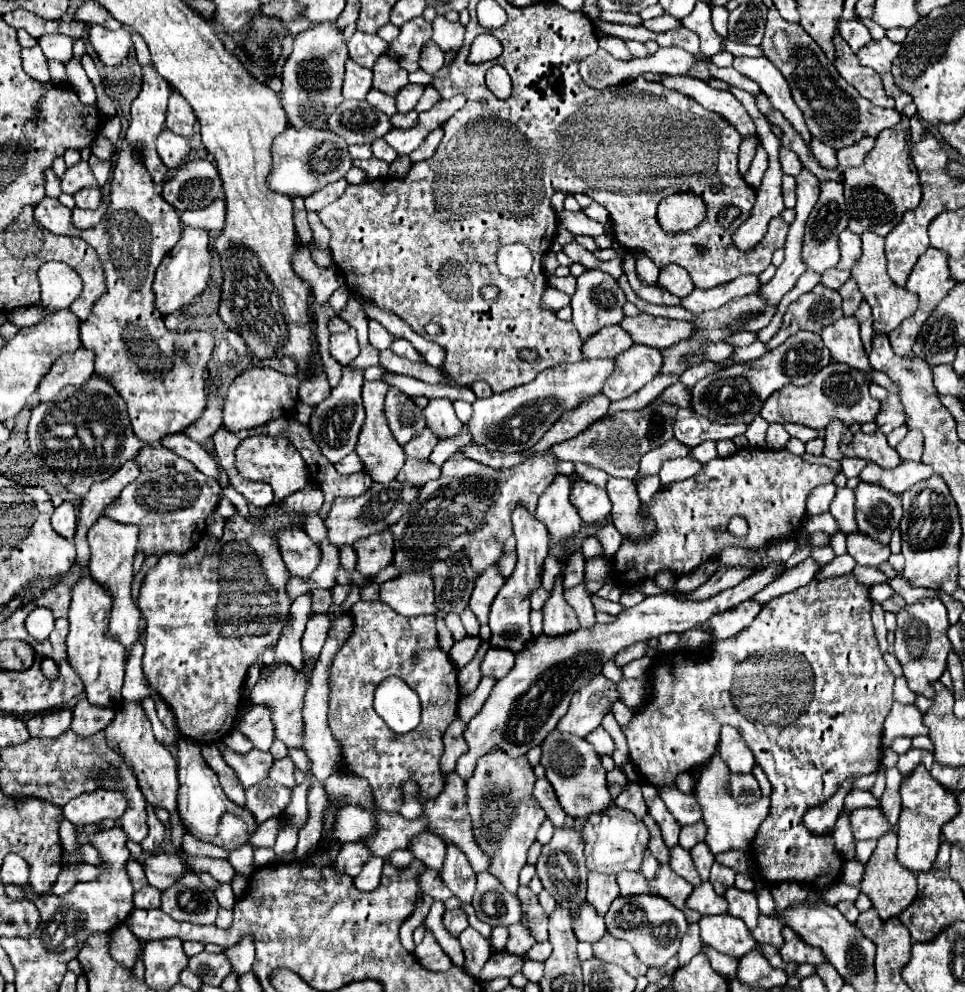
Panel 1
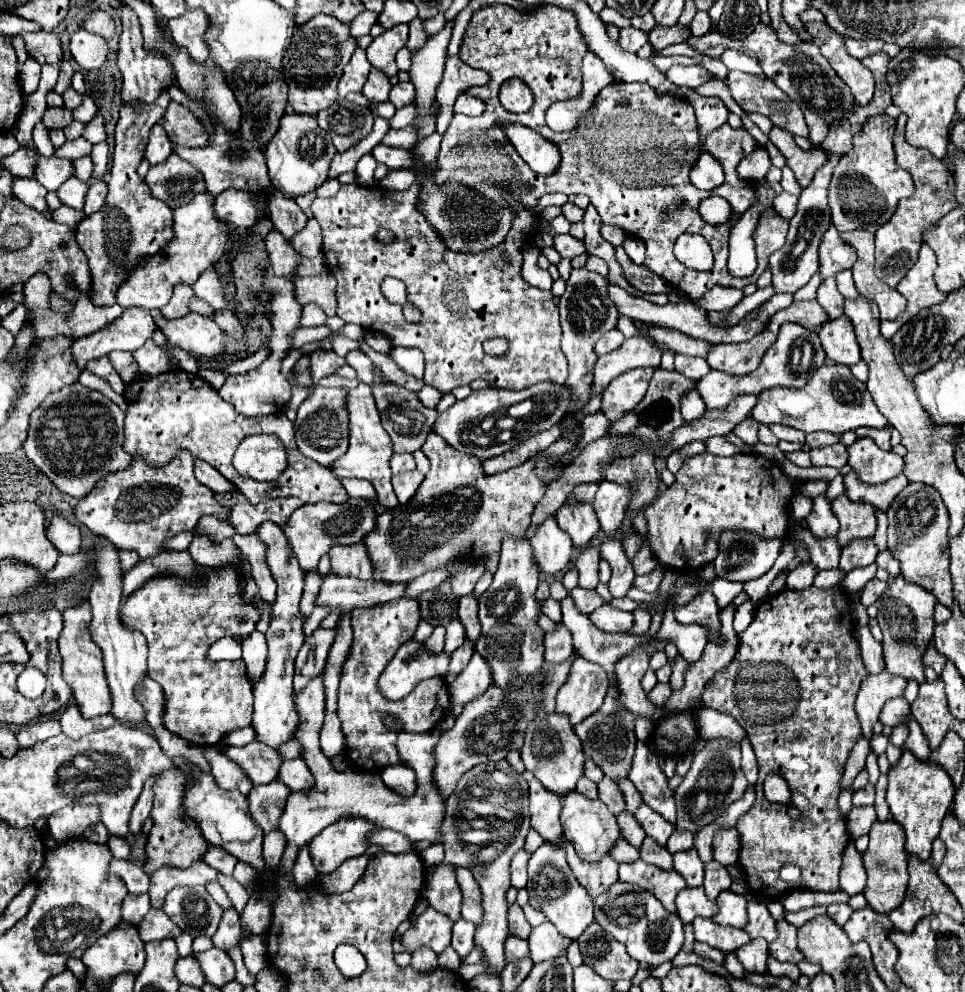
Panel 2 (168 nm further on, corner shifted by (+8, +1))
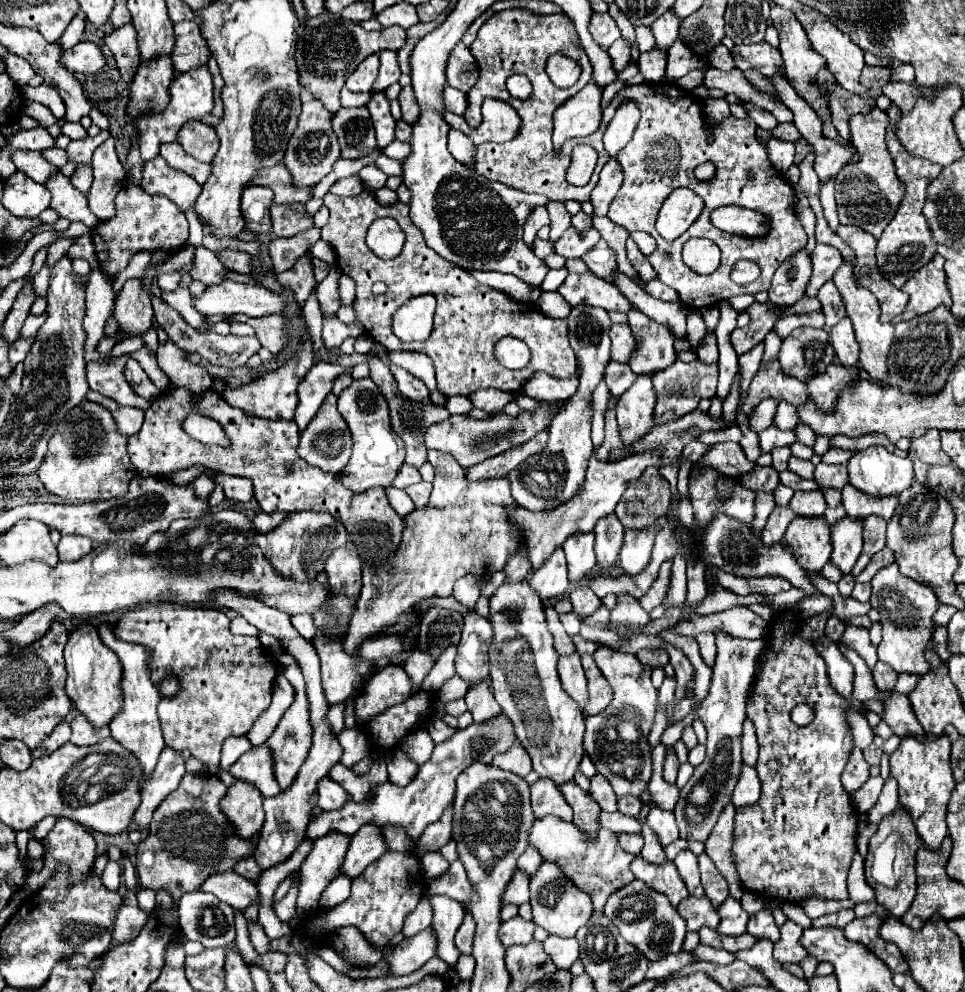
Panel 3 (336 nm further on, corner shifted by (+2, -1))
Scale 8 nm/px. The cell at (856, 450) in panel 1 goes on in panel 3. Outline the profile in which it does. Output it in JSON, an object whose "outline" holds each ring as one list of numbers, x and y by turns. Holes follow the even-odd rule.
{"outline":[[870,446,848,460,848,474,850,484,860,492,890,496,912,486,914,464,910,458,900,458,884,446]]}

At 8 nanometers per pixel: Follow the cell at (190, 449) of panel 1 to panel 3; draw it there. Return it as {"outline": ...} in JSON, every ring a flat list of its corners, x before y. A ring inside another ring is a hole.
{"outline":[[214,474,212,480,216,484,222,484,224,494,226,494,228,500,236,500,236,502,248,502,248,500,252,500,252,482,248,478]]}

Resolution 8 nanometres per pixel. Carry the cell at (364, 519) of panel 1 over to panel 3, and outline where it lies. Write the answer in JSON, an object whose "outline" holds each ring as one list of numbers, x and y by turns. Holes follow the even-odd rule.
{"outline":[[292,512,268,534,256,534,254,542,262,548,262,554,270,560,272,568,286,578,294,580,314,580,324,568,324,558,338,546,350,542,346,526,330,516,328,512]]}

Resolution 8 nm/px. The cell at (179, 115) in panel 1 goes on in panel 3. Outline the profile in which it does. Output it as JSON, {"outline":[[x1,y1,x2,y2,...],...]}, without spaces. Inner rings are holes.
{"outline":[[186,122,178,132,178,142,200,162,212,162,218,152,216,130,204,122]]}

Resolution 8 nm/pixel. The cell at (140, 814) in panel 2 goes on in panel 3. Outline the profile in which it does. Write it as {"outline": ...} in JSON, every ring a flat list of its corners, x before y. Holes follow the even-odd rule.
{"outline":[[164,748,160,754,160,760,142,788,142,804,138,806,134,814,134,826,146,828,152,820,152,814,156,806,172,792,178,788,180,778,184,776,184,758,180,752,172,748]]}

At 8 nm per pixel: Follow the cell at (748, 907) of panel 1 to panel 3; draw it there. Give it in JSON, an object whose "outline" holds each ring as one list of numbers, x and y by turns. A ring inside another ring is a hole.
{"outline":[[728,896,720,908,720,924,718,924,718,932,726,934,726,936,740,936,746,932,746,922,748,922,748,912,742,908,740,900,734,900,732,896]]}

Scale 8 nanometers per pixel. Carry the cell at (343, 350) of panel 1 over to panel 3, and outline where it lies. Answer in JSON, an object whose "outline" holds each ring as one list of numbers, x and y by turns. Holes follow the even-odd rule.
{"outline":[[320,362,314,364,308,374,304,376,302,384,298,386,298,408,296,408,296,424,300,430,308,426,308,422,314,418,318,408,322,406,322,400,332,392,332,384,340,374,352,374,352,368,344,368,338,364]]}

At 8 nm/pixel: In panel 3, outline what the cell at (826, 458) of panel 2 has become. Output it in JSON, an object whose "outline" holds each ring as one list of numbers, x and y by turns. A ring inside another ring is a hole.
{"outline":[[818,464,814,470,814,480,822,486,822,488,838,488,842,490,842,486,848,482,846,480,846,466,828,466,828,464]]}

